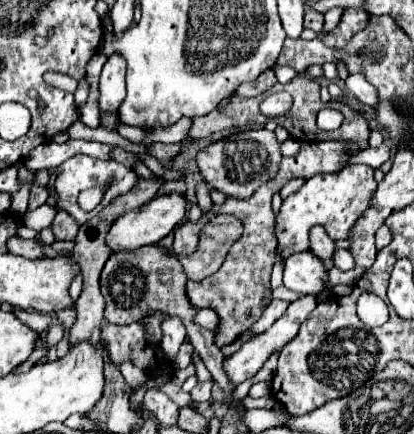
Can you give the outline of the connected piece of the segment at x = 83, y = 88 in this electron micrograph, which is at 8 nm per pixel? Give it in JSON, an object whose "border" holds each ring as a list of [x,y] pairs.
{"border":[[[81,79],[78,82],[78,87],[76,91],[74,92],[74,100],[76,106],[77,107],[82,106],[86,102],[88,95],[89,95],[89,85],[85,79]]]}

